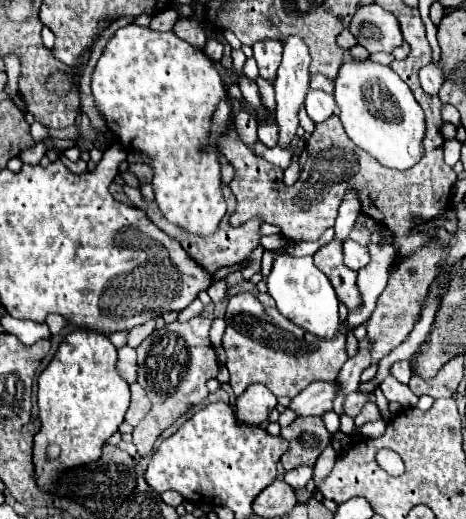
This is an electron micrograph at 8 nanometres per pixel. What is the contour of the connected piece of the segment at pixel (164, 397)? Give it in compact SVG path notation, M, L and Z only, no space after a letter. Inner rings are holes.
M198 316L188 322L170 322L162 328L156 328L142 344L136 348L138 352L138 384L146 390L152 408L146 418L134 428L132 442L138 448L140 456L148 456L154 448L156 438L192 404L200 404L208 396L206 380L216 378L218 362L214 354L214 346L210 342L210 326L212 320Z

